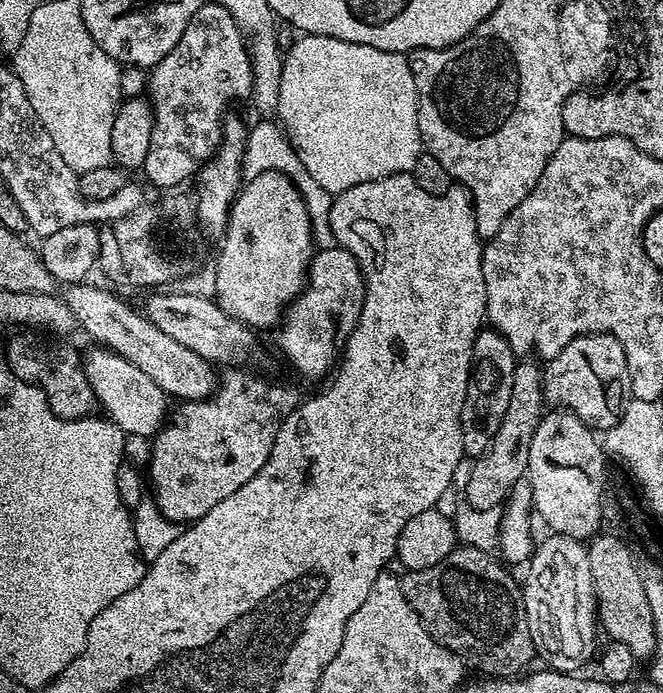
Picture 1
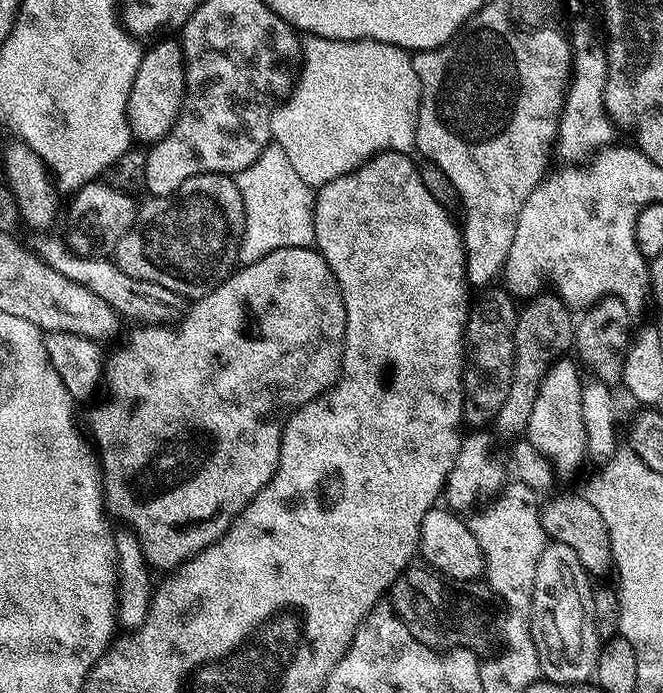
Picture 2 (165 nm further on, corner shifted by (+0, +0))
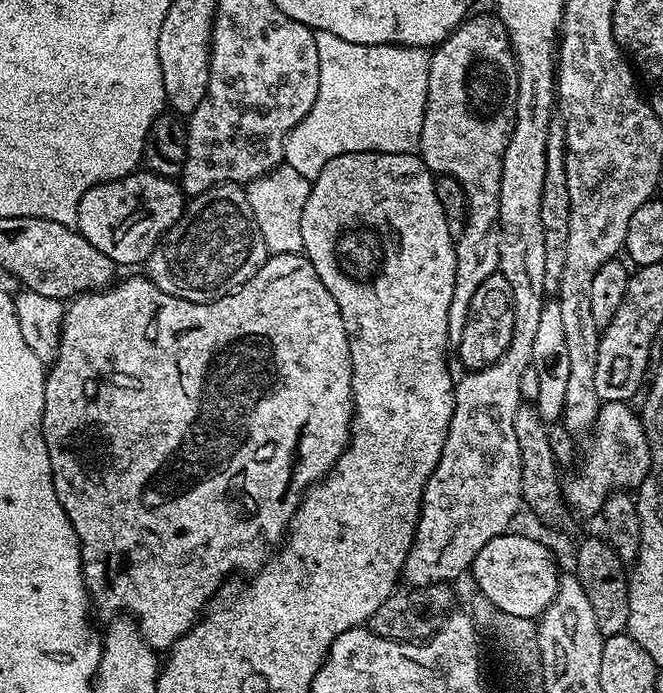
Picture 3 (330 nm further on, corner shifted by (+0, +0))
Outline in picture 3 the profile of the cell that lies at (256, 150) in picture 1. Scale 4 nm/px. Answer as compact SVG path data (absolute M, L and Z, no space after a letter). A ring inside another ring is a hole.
M283 162L266 174L248 181L244 193L250 202L250 210L254 210L254 222L258 222L258 230L262 230L262 238L269 253L303 253L302 210L311 189L312 181L302 178L302 174L294 170L294 166Z

